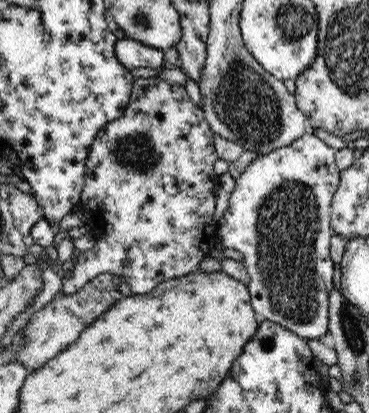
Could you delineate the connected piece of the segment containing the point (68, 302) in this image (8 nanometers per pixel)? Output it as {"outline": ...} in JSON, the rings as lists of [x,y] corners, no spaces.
{"outline":[[[99,274],[95,280],[89,281],[74,294],[61,295],[60,291],[45,307],[35,312],[29,323],[22,328],[27,343],[19,351],[17,362],[23,363],[29,372],[45,366],[45,363],[73,343],[97,317],[109,311],[113,303],[129,295],[131,295],[130,285],[126,279],[113,274]]]}

